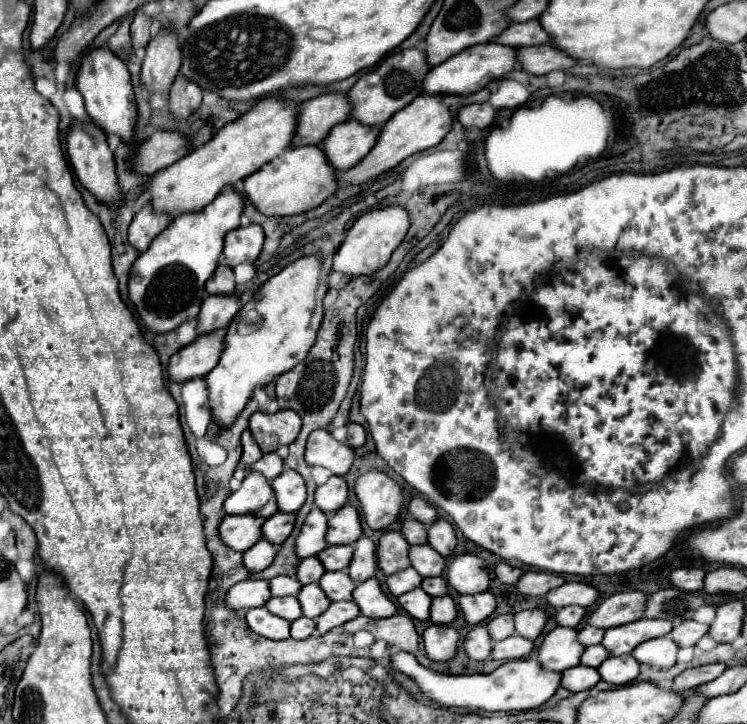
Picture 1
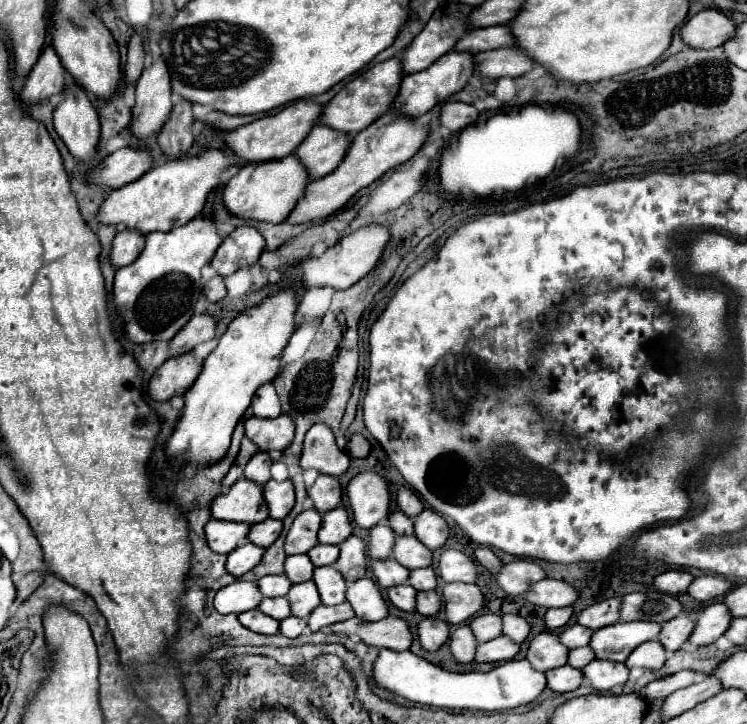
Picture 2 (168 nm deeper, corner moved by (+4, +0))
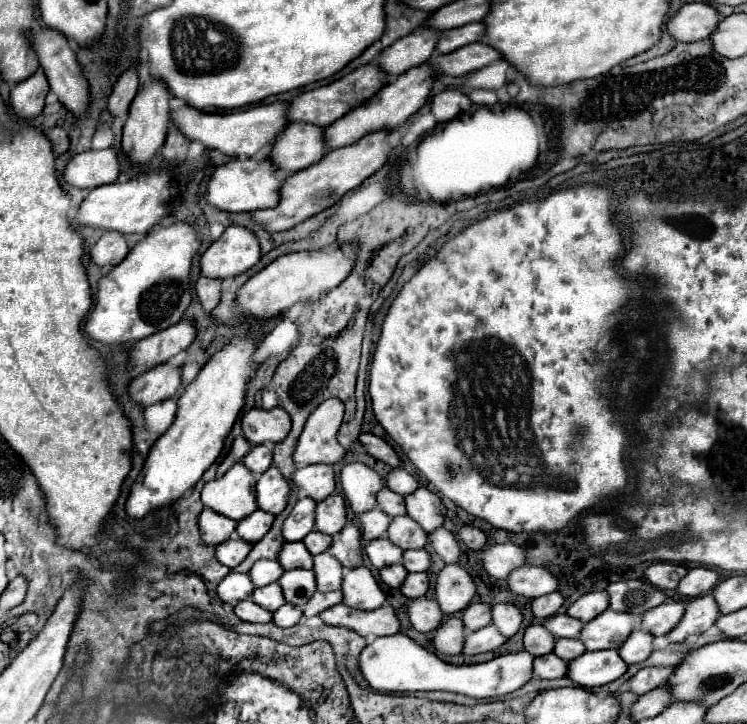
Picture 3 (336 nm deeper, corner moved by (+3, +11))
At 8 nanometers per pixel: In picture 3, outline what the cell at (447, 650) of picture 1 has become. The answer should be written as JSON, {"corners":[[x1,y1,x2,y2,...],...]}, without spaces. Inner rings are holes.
{"corners":[[426,596,408,600,408,620,418,632,432,632,434,628,438,628,442,618,444,614,438,608,436,600,428,600]]}

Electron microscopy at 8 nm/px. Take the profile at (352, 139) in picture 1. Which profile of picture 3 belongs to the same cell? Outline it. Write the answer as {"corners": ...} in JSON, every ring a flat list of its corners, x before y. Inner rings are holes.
{"corners":[[286,124,286,128,276,136,268,158,282,172,308,168,326,154,322,136,322,128,310,128,310,124]]}

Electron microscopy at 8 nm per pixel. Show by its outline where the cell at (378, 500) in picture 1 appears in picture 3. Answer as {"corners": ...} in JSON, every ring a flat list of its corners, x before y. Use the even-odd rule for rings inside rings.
{"corners":[[354,462,342,468,340,484,352,512,362,514,376,506,376,494,382,488,382,478,370,466]]}

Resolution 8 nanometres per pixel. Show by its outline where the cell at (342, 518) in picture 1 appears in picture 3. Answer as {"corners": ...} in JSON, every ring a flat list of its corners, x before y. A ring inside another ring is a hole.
{"corners":[[332,494,316,506,316,530,322,534,338,534,346,524,346,504,340,494]]}

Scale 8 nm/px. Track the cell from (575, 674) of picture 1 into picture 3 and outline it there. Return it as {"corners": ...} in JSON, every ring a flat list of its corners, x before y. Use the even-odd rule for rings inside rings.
{"corners":[[546,654,546,656,538,656,534,658,534,676,536,678,562,678,566,676,566,668,568,662,562,662,562,658,554,656,554,654]]}

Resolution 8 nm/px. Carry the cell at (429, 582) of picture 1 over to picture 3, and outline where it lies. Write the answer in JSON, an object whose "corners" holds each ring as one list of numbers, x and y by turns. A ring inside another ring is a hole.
{"corners":[[424,548,418,550,404,550,402,566,408,572,426,572,430,568,430,554]]}

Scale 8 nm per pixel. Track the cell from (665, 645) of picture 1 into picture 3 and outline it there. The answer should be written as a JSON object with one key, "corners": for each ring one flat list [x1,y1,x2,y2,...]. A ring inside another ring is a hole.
{"corners":[[632,630,628,640,622,642,622,646,618,648,618,654,620,658,626,662,626,664,638,664,638,662,644,662,650,652,652,652,652,638,648,632,642,632,642,630]]}

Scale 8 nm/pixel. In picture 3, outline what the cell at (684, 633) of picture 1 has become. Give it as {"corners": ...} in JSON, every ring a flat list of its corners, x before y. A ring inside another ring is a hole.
{"corners":[[664,602,658,608,642,614,642,630,652,636,664,636,680,622,682,614,684,614,682,602]]}

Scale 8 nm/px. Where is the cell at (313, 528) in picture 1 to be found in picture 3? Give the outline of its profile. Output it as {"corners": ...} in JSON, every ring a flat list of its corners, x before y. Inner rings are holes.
{"corners":[[300,498,282,526,282,536,286,542,302,540,308,532,314,530,314,508,316,502,310,498]]}

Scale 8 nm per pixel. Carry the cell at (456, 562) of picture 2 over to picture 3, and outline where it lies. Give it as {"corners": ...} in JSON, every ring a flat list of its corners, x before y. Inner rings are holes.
{"corners":[[436,528,434,532,428,534,428,542,432,544,432,548,436,550,436,554,446,562,446,564,454,564,460,558,460,546,458,540,452,532,448,532,446,528]]}

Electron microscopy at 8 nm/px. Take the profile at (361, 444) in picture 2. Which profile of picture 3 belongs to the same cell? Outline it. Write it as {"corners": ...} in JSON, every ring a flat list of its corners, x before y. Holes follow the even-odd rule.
{"corners":[[362,434,362,436,360,436,360,442,362,442,362,446,368,450,368,454,374,456,376,460,382,460,382,462,390,464,392,468,398,468,398,466,400,466,398,454,394,452,394,448,392,448,384,438,378,438,378,436,374,436,374,434]]}

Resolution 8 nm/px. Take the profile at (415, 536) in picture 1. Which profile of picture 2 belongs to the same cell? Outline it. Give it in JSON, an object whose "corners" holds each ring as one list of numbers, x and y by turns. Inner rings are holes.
{"corners":[[395,511,389,515,389,525,397,535,413,535,413,519,409,519,405,513]]}

